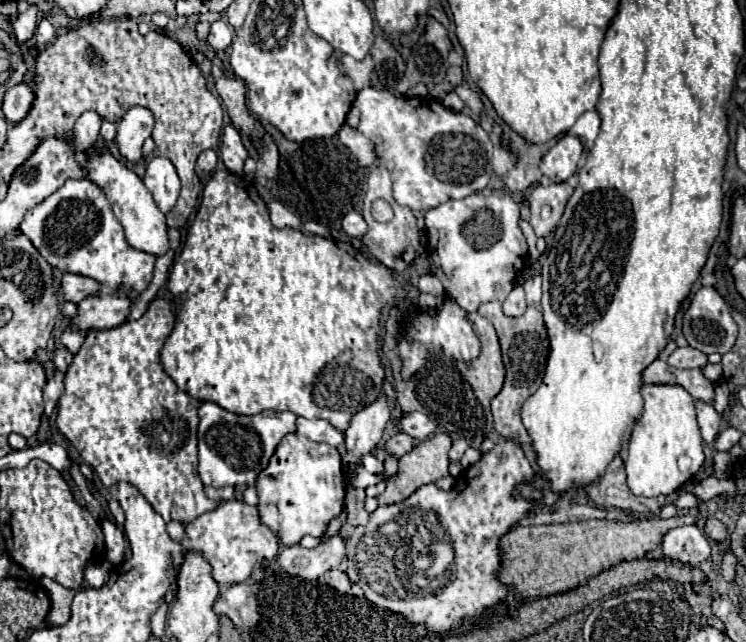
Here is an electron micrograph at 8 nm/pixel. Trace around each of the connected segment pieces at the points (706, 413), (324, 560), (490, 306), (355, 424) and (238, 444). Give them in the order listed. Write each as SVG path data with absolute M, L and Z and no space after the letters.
M696 401L696 413L698 413L698 425L700 425L700 431L702 431L704 443L712 445L718 437L722 417L716 413L716 409L712 405L700 403L700 401Z
M342 511L326 531L326 539L314 547L306 549L299 544L282 547L278 553L278 563L296 577L302 579L318 579L326 571L340 565L342 557L346 555L346 543L342 537L338 537L338 529L346 521L346 511Z
M498 301L484 303L482 309L478 309L478 311L482 311L482 315L494 323L498 337L500 337L500 345L502 345L504 365L506 365L504 387L502 387L500 395L496 395L496 399L492 399L494 427L504 439L512 439L518 443L530 443L530 437L520 419L520 407L532 395L532 391L536 391L536 387L540 385L540 379L544 375L544 363L548 359L548 335L544 331L542 311L536 307L530 307L520 319L512 319L502 313L502 305Z
M380 393L374 403L370 403L352 417L350 427L344 431L346 453L342 461L346 471L354 471L360 457L378 445L386 425L392 419L394 409L396 409L396 399L388 397L386 393Z
M216 403L200 405L200 425L198 425L198 473L208 487L226 485L256 485L256 477L264 467L268 467L280 439L296 431L296 415L290 411L274 413L262 411L258 415L236 415L222 409Z

